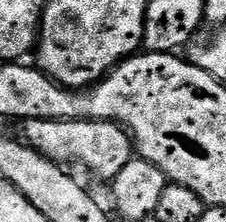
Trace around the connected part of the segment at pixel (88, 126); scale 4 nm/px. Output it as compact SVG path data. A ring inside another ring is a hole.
M30 121L23 129L27 144L42 156L57 163L73 161L76 165L85 165L104 183L112 182L118 171L122 171L122 167L134 159L134 146L128 130L115 125L113 121Z

